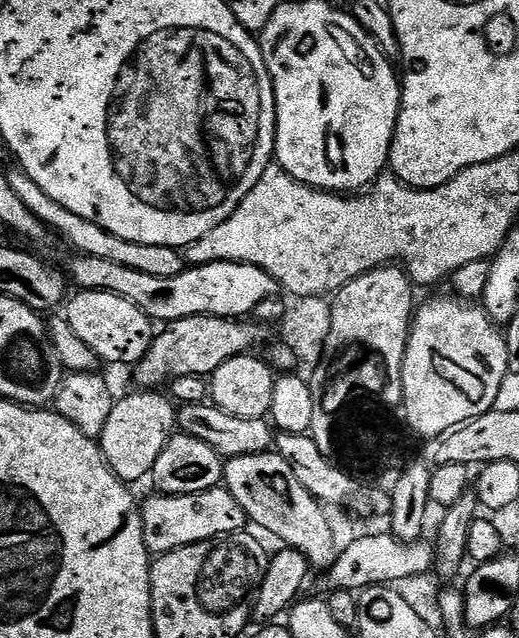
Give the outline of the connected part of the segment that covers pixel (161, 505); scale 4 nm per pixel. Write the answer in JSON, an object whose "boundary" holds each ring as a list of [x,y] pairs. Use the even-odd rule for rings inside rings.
{"boundary":[[[224,487],[208,489],[207,491],[195,491],[195,495],[157,493],[152,496],[147,498],[146,501],[142,500],[139,508],[141,510],[141,522],[143,523],[143,539],[147,543],[150,554],[153,555],[170,553],[200,541],[210,541],[216,537],[227,537],[231,533],[240,533],[247,525],[247,518],[239,507],[239,503]]]}

